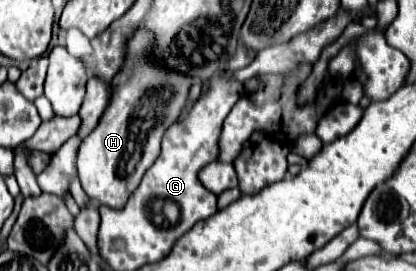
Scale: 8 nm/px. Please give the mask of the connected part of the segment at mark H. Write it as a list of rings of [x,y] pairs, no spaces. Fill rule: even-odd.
[[[139,30],[139,34],[129,40],[125,68],[113,78],[113,100],[77,154],[79,182],[87,196],[117,210],[127,204],[147,168],[157,160],[163,132],[181,116],[191,86],[189,78],[151,66],[145,58],[145,50],[151,42],[153,36],[147,30]]]

